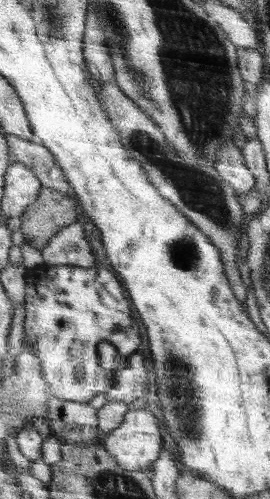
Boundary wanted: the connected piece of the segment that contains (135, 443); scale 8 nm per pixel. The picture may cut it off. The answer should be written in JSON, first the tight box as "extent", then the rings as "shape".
{"extent":[106,408,167,471],"shape":[[[148,408],[130,410],[125,422],[114,431],[111,431],[106,440],[107,450],[116,457],[122,467],[130,471],[143,471],[153,469],[153,465],[163,455],[164,447],[167,446],[163,440],[162,427],[158,417]]]}

